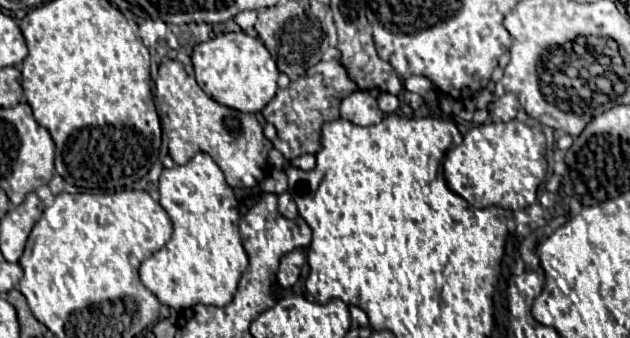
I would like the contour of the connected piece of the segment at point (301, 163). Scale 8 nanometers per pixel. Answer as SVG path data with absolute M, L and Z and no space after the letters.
M301 154L301 156L297 156L297 158L291 160L291 166L299 168L299 170L313 170L315 168L315 156Z

